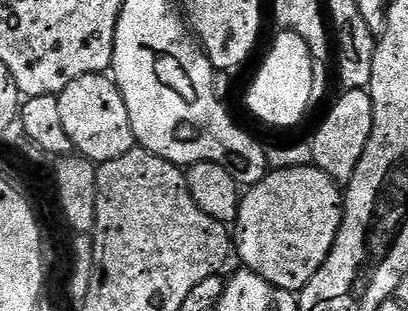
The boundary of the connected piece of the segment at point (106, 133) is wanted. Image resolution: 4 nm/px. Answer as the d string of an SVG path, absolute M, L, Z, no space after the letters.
M89 74L77 78L77 82L69 82L69 86L65 86L58 98L61 102L61 123L65 125L65 134L69 134L71 147L78 155L101 165L113 158L121 158L121 154L129 154L129 150L136 147L133 126L129 122L129 110L125 110L125 98L121 98L121 90L110 75Z

